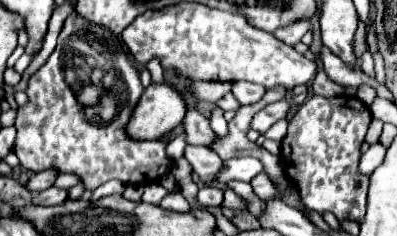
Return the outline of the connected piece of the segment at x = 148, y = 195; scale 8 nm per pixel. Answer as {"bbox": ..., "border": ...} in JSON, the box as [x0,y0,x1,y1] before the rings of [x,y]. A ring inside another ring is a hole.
{"bbox":[142,183,168,205],"border":[[[152,183],[144,187],[142,201],[158,205],[161,200],[168,194],[168,191],[158,183]]]}

